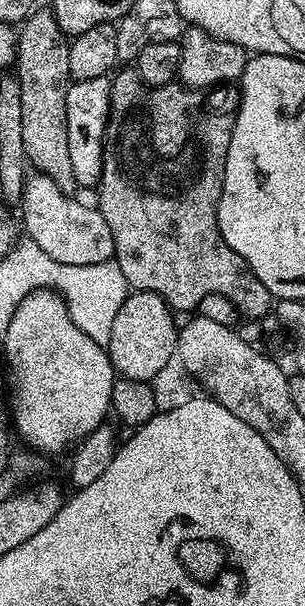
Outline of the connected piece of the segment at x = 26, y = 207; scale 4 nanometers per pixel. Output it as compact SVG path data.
M40 173L30 174L26 178L25 192L19 210L23 213L21 225L24 234L47 257L55 257L63 265L99 265L114 258L115 241L111 237L111 228L103 221L96 206L80 203L72 199L72 194L62 191L51 181L51 177Z

